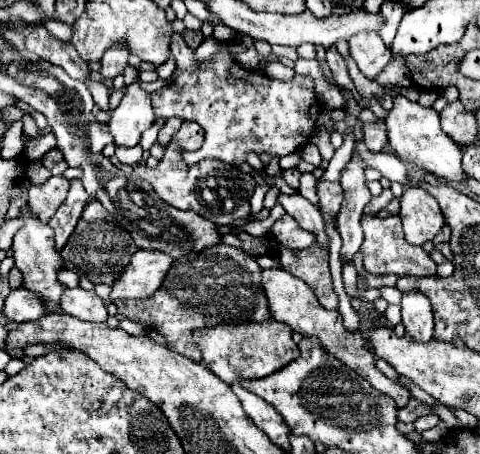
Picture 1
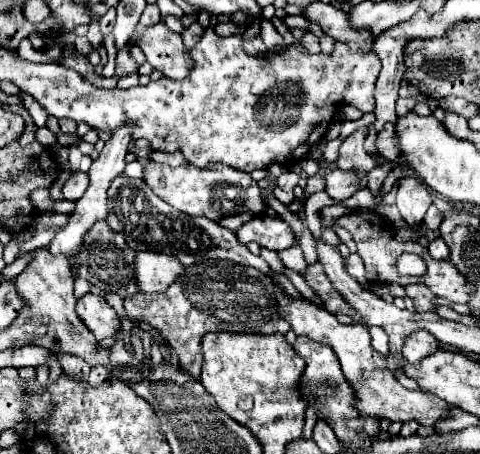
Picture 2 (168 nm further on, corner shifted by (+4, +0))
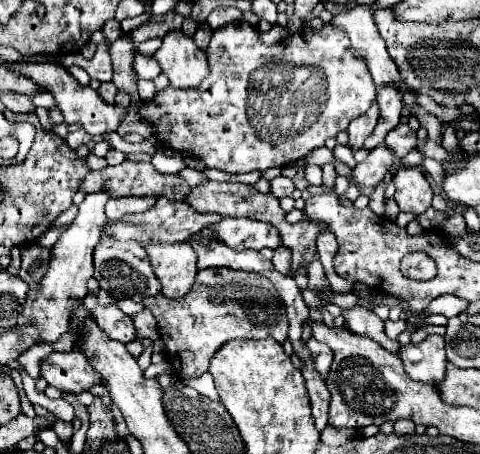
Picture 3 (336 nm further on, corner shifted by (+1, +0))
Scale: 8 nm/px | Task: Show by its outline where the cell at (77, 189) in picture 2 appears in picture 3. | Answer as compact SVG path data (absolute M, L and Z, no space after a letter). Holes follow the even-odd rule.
M124 160L118 166L108 166L102 172L88 172L82 190L84 192L98 192L100 188L108 188L110 198L124 198L124 196L148 196L148 198L160 198L168 196L168 200L186 200L188 192L192 190L186 180L182 180L178 174L160 174L150 162L130 162Z

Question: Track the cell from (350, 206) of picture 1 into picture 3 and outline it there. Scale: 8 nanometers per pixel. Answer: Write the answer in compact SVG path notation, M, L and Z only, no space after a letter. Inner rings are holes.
M376 102L372 104L372 108L368 108L368 112L356 120L352 120L352 124L348 126L348 136L350 136L350 148L356 152L362 148L362 142L372 134L376 122L378 122L378 108Z

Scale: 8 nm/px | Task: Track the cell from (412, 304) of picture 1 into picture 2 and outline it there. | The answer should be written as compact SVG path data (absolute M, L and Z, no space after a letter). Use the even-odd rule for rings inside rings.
M417 330L413 334L409 334L405 338L405 344L403 344L403 358L409 360L409 362L419 362L421 358L433 354L437 350L437 340L433 334L425 332L425 330Z

